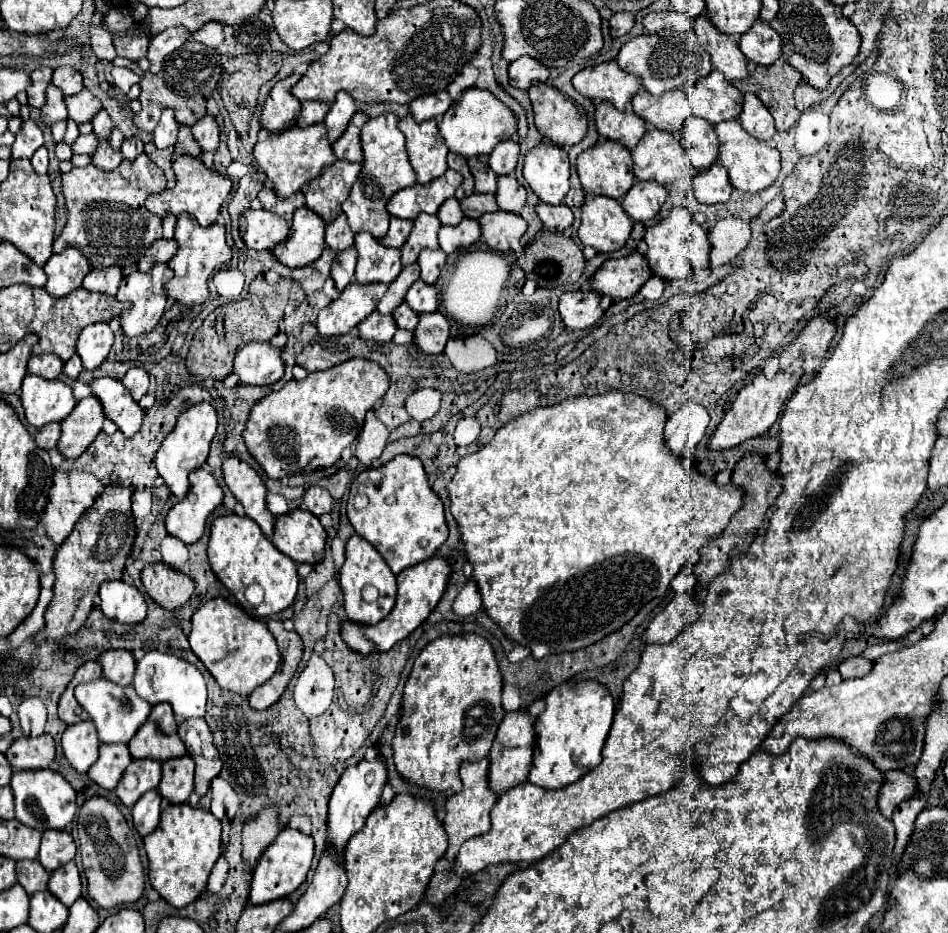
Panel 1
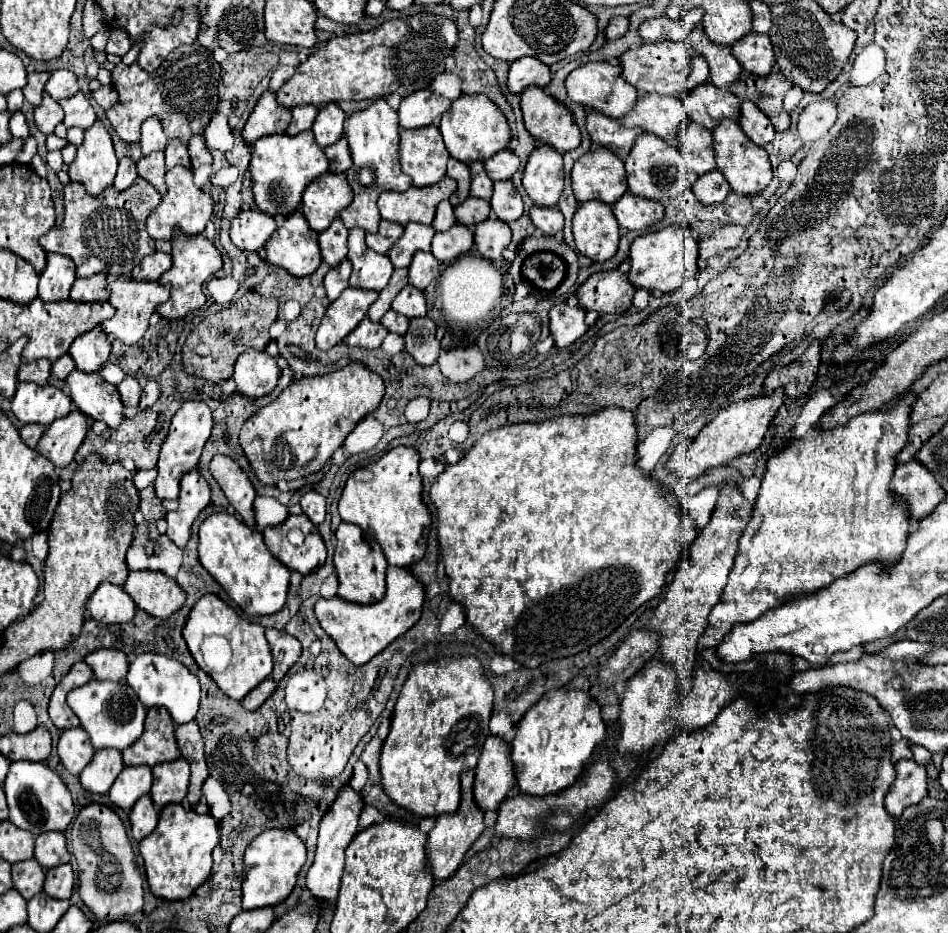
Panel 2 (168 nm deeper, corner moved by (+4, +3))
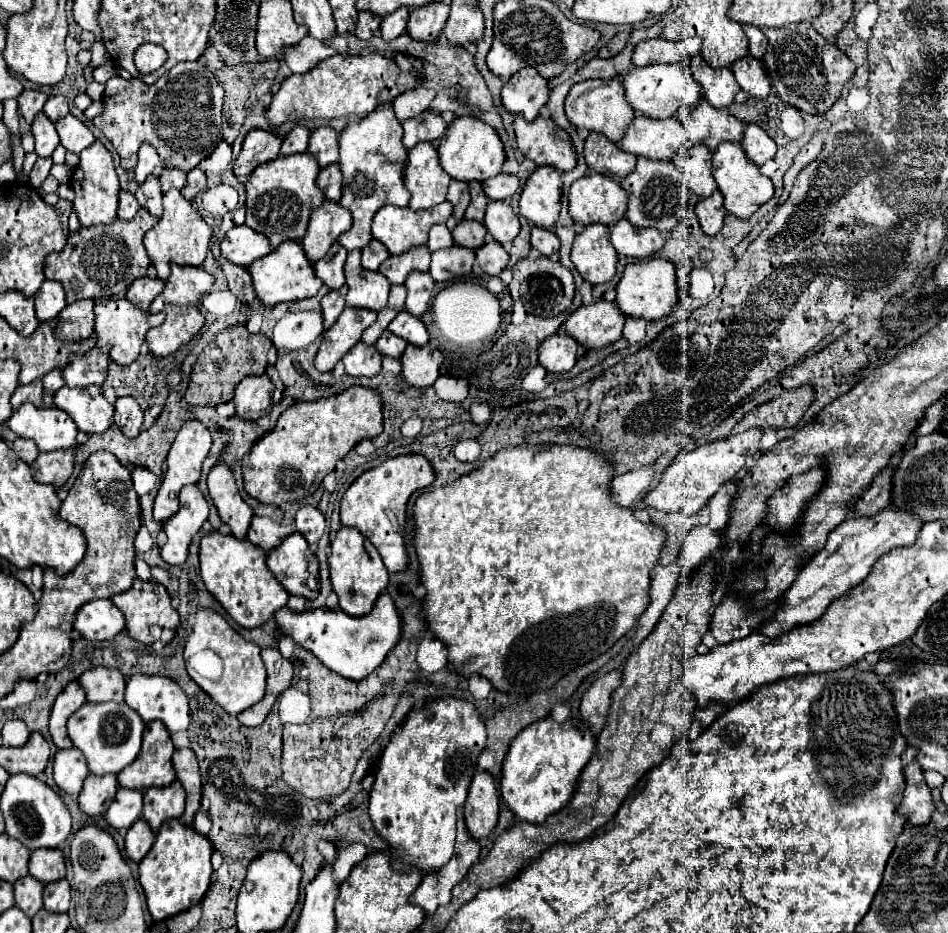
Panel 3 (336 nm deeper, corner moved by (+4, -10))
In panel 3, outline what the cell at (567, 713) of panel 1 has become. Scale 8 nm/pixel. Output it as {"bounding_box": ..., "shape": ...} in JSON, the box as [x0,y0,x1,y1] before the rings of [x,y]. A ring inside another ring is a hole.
{"bounding_box":[500,718,596,824],"shape":[[[552,718],[530,724],[512,740],[510,750],[502,762],[500,792],[510,812],[530,824],[542,824],[550,814],[558,812],[572,800],[578,778],[596,750],[596,738],[592,732],[564,722],[558,724]]]}

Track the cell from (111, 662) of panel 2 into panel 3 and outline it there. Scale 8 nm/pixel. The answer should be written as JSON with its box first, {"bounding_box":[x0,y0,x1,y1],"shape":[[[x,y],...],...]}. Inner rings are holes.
{"bounding_box":[78,668,126,702],"shape":[[[92,668],[78,678],[78,684],[86,692],[88,702],[122,702],[126,680],[118,670]]]}

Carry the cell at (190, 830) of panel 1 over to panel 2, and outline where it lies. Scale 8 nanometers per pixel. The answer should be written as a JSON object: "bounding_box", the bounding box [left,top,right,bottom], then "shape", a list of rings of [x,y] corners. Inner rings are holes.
{"bounding_box":[142,805,218,901],"shape":[[[166,805],[156,829],[142,839],[142,859],[150,891],[168,901],[188,899],[212,873],[212,849],[218,845],[218,823],[212,815],[200,815],[182,805]]]}

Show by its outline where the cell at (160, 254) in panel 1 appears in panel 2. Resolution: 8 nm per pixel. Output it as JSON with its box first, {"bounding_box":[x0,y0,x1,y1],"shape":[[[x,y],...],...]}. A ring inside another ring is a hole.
{"bounding_box":[132,253,172,279],"shape":[[[152,253],[146,255],[140,265],[132,271],[134,279],[158,279],[164,271],[168,271],[168,267],[172,265],[172,255],[170,253]]]}

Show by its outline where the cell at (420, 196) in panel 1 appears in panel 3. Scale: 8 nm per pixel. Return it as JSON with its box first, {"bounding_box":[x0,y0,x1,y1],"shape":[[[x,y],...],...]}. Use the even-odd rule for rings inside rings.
{"bounding_box":[372,202,452,256],"shape":[[[442,202],[436,208],[414,212],[410,208],[382,206],[372,224],[372,236],[380,240],[392,256],[404,254],[414,246],[428,242],[428,230],[434,224],[446,224],[452,214],[452,204]]]}

